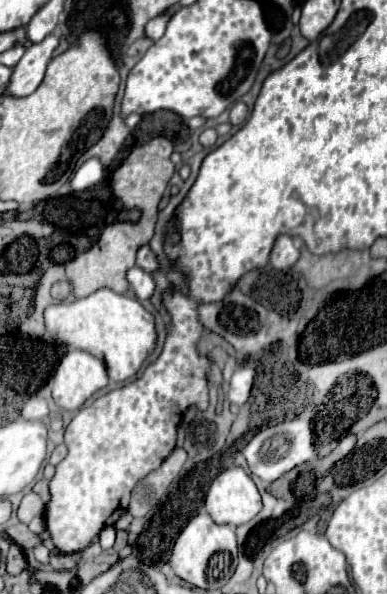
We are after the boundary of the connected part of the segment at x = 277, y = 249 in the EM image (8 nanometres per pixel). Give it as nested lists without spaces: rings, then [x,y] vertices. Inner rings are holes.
[[[279,236],[271,250],[271,266],[279,272],[289,270],[299,260],[299,248],[291,236]]]

